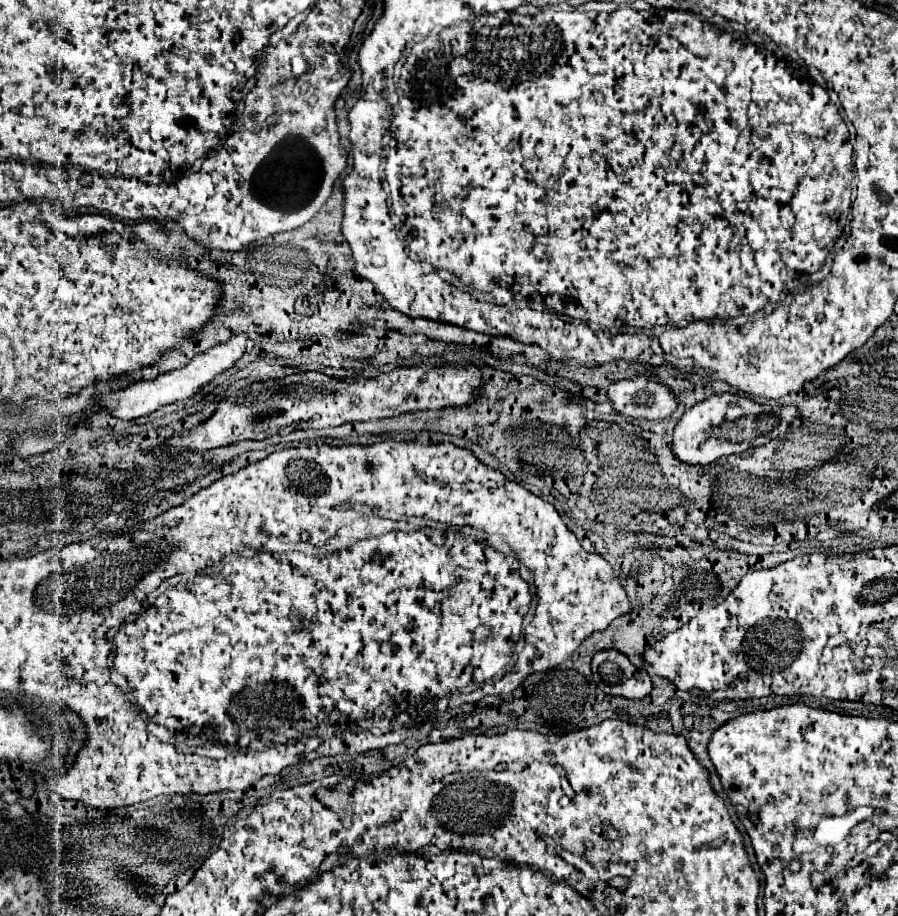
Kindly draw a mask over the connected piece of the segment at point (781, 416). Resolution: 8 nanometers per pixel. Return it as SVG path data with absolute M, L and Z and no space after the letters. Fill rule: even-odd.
M713 394L711 398L695 404L687 410L679 424L673 430L673 452L679 460L689 464L711 464L723 456L745 452L753 446L763 446L773 438L779 438L787 432L791 422L799 418L799 408L795 404L789 406L771 406L757 404L751 398L739 394Z

